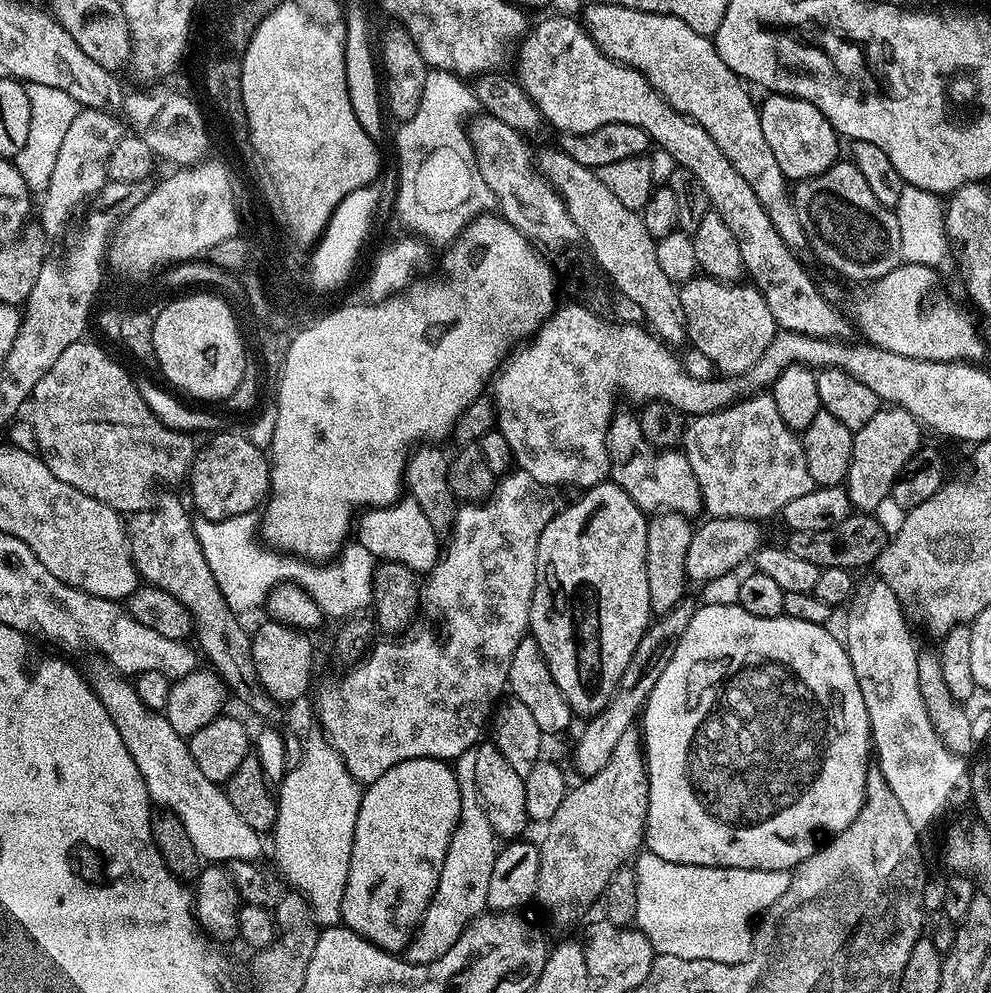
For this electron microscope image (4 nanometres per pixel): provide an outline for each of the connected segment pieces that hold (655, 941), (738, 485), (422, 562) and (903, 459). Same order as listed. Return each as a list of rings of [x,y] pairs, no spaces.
[[[647,850],[635,857],[636,893],[638,910],[635,927],[652,943],[653,953],[665,956],[674,954],[674,958],[683,960],[709,960],[723,964],[746,962],[752,953],[754,921],[767,912],[790,886],[792,872],[782,870],[742,870],[741,868],[715,868],[714,866],[686,866],[666,862],[658,854]]]
[[[752,394],[737,399],[726,408],[695,417],[685,427],[682,451],[700,487],[703,511],[712,518],[764,522],[767,516],[775,517],[792,496],[810,494],[814,487],[810,470],[806,470],[806,454],[801,437],[784,425],[782,414],[778,414],[778,406],[774,406],[774,398],[770,394]]]
[[[406,496],[386,507],[365,509],[354,524],[355,541],[369,550],[375,559],[398,561],[412,572],[427,574],[439,560],[442,551],[438,544],[439,531],[423,513],[413,498]]]
[[[884,406],[862,430],[852,437],[854,450],[850,454],[850,470],[846,487],[848,503],[857,513],[872,514],[883,500],[887,501],[892,495],[894,482],[900,476],[900,471],[914,458],[914,454],[922,447],[920,440],[922,426],[905,408]]]

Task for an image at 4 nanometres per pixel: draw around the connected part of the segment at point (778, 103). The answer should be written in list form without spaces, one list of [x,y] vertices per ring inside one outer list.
[[[768,94],[765,97],[764,104],[762,100],[759,105],[762,134],[766,134],[766,142],[774,159],[778,161],[778,166],[782,166],[782,174],[789,182],[809,180],[837,163],[839,156],[836,155],[840,152],[841,141],[818,106],[799,100],[796,96]]]

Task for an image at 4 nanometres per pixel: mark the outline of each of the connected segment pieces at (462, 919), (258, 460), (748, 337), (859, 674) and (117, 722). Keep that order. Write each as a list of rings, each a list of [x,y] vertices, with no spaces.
[[[476,748],[464,750],[454,761],[456,781],[459,784],[459,821],[452,832],[450,846],[447,847],[442,872],[431,901],[404,949],[404,958],[412,964],[429,964],[446,954],[469,921],[479,916],[487,907],[486,893],[490,886],[498,842],[478,794],[475,781],[476,754]]]
[[[231,430],[217,431],[208,445],[201,447],[196,454],[196,461],[188,474],[186,488],[192,491],[192,500],[196,503],[199,515],[206,520],[229,520],[231,516],[241,516],[247,512],[259,509],[265,503],[270,492],[270,460],[265,449],[254,446],[247,435]]]
[[[703,274],[693,276],[679,289],[684,330],[691,347],[706,354],[713,369],[725,377],[749,372],[778,331],[766,298],[751,283],[714,280]]]
[[[879,578],[873,579],[873,584],[868,584],[864,589],[855,593],[854,599],[851,601],[850,607],[847,609],[848,617],[844,620],[844,636],[842,635],[842,643],[848,649],[848,657],[850,658],[850,666],[854,666],[854,678],[858,678],[858,690],[862,690],[862,702],[866,702],[866,714],[868,721],[872,727],[872,747],[874,749],[874,760],[878,763],[878,771],[883,774],[884,780],[890,786],[890,790],[894,794],[894,798],[898,798],[898,806],[902,806],[906,818],[910,818],[910,822],[916,829],[924,830],[931,826],[936,816],[944,816],[951,808],[960,808],[969,803],[972,799],[970,794],[970,767],[969,761],[965,757],[959,756],[945,746],[942,738],[938,738],[938,734],[934,730],[934,726],[930,722],[930,714],[926,714],[926,702],[922,702],[922,693],[918,691],[918,643],[912,637],[912,632],[908,629],[908,620],[904,617],[904,608],[901,597],[894,594],[894,590],[890,590],[890,586]]]
[[[111,675],[102,677],[98,682],[95,681],[94,691],[99,696],[102,706],[106,706],[106,714],[110,714],[114,726],[118,726],[118,734],[122,734],[122,742],[126,746],[126,750],[130,750],[130,758],[134,758],[134,766],[138,766],[138,770],[146,782],[149,801],[161,808],[168,808],[174,814],[178,814],[178,818],[182,818],[182,826],[186,826],[186,834],[190,834],[190,842],[194,842],[194,850],[198,850],[198,854],[205,861],[255,861],[256,855],[260,852],[261,833],[249,826],[246,818],[242,818],[242,814],[238,814],[238,810],[234,810],[227,791],[210,778],[206,778],[206,774],[202,774],[202,770],[198,770],[188,749],[187,739],[174,732],[166,716],[159,711],[158,713],[150,712],[144,706],[139,694],[136,693],[135,686],[132,685],[135,683],[129,682],[123,675]]]

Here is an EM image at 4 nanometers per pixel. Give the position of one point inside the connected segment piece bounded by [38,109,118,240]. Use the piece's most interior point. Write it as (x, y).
(81, 170)

